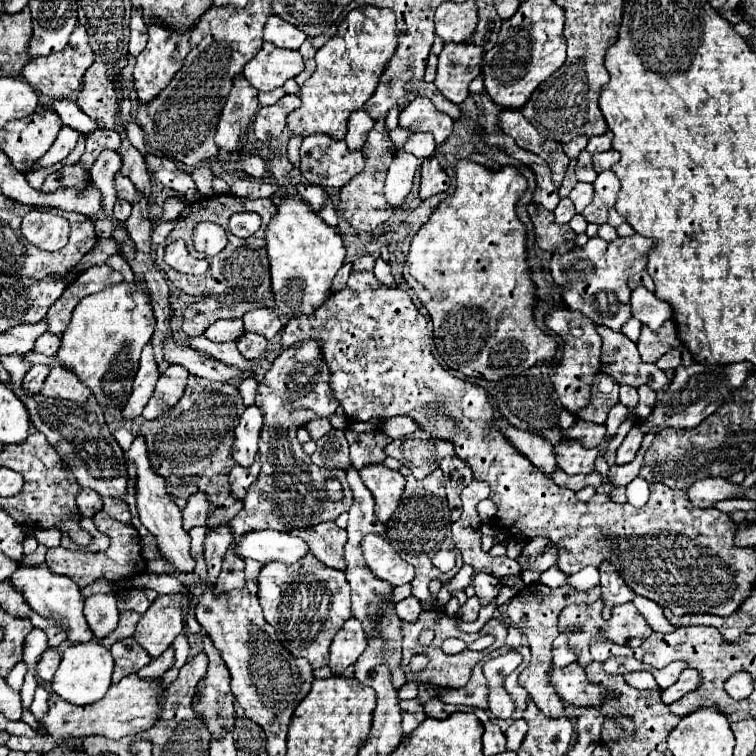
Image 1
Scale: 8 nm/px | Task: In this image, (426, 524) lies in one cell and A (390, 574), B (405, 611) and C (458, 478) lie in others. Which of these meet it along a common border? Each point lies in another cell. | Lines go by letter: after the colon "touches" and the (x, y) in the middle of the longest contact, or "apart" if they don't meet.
A: touches (401, 556)
B: touches (418, 600)
C: touches (446, 494)

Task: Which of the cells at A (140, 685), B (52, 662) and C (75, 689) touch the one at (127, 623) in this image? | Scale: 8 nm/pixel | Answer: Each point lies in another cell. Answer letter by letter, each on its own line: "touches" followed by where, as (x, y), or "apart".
A: apart
B: apart
C: touches (101, 644)

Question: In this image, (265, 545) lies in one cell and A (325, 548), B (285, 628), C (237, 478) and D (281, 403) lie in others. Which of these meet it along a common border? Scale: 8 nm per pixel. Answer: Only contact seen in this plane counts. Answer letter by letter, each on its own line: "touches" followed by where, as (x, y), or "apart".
A: touches (302, 538)
B: touches (286, 563)
C: apart
D: touches (260, 529)

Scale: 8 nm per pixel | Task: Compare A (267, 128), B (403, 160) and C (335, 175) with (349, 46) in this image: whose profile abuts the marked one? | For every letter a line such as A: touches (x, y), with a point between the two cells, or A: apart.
A: touches (293, 110)
B: apart
C: touches (324, 133)

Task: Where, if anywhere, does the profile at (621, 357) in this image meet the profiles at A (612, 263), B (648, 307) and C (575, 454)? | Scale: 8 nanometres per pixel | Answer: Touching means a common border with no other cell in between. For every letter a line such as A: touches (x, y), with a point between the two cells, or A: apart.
A: touches (608, 327)
B: apart
C: apart

